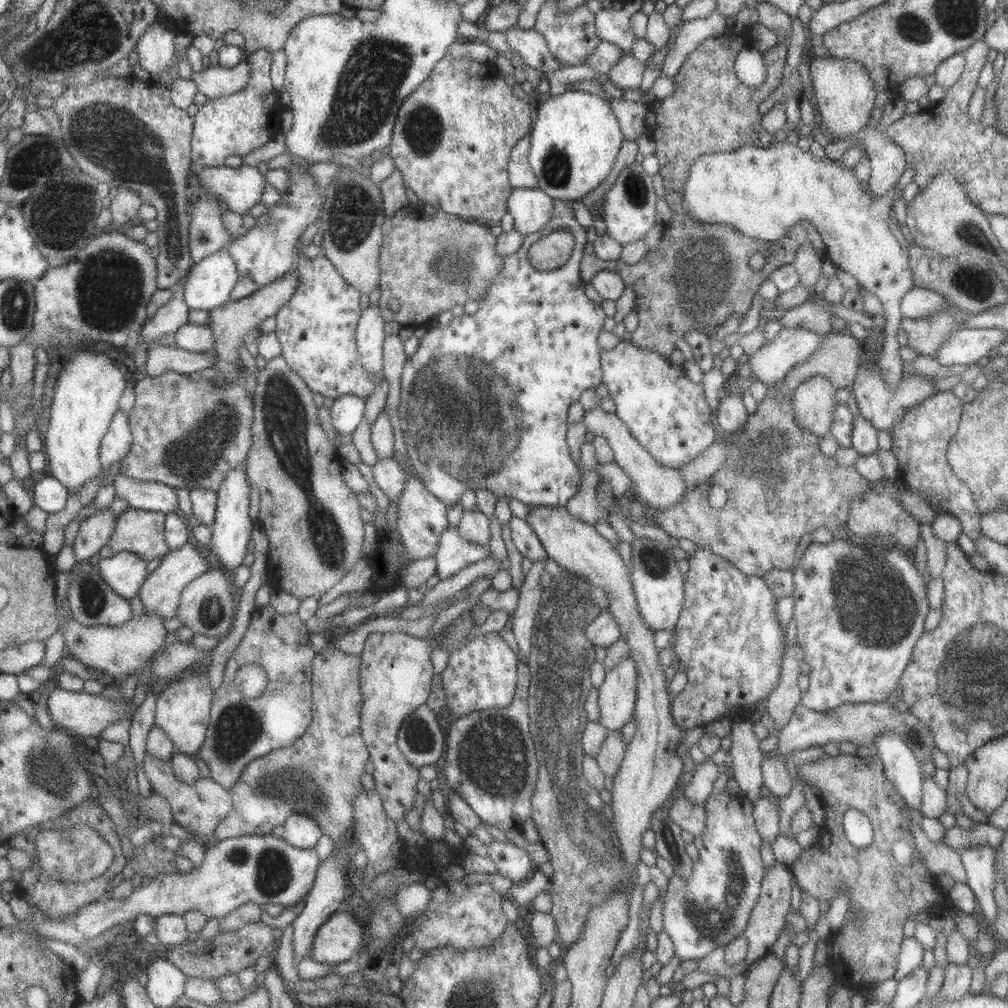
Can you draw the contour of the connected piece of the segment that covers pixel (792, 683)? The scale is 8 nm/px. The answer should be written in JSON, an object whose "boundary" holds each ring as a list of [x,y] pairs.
{"boundary":[[[794,643],[786,647],[781,664],[781,675],[777,687],[766,699],[766,712],[774,720],[774,732],[780,732],[792,718],[794,709],[800,704],[802,691],[798,687],[798,677],[802,672],[800,664],[805,662],[802,648]]]}

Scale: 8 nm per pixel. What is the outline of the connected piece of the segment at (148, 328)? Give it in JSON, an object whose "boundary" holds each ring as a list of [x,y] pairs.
{"boundary":[[[186,279],[180,282],[180,285],[175,289],[174,298],[160,308],[154,318],[148,320],[142,332],[136,337],[143,338],[151,346],[158,344],[158,338],[162,338],[166,334],[176,333],[189,323],[190,312],[193,308],[186,300],[184,288],[186,283]]]}

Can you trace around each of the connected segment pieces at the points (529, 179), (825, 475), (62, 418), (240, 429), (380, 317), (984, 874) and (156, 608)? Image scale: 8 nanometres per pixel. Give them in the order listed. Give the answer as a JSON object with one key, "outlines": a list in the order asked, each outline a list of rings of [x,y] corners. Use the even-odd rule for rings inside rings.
{"outlines":[[[[526,136],[513,148],[513,154],[508,165],[509,177],[513,188],[534,189],[537,178],[529,165],[530,137]]],[[[769,387],[767,396],[758,403],[756,412],[749,415],[743,430],[725,438],[726,463],[712,476],[713,482],[691,486],[680,503],[666,511],[654,511],[652,517],[655,524],[669,537],[692,540],[697,548],[710,549],[746,576],[762,577],[773,568],[792,571],[798,563],[796,550],[800,539],[821,526],[833,531],[843,529],[848,520],[850,502],[856,496],[864,496],[870,488],[870,482],[854,467],[842,468],[835,459],[825,456],[819,449],[819,439],[796,424],[791,396],[777,396],[775,388]],[[712,484],[724,487],[728,493],[729,499],[720,510],[709,504],[708,494]]],[[[84,348],[73,351],[73,357],[70,357],[56,382],[43,449],[50,461],[50,474],[70,489],[73,497],[104,472],[102,446],[120,411],[120,400],[128,388],[129,379],[127,369],[104,353]]],[[[168,371],[162,376],[147,375],[144,379],[140,379],[136,383],[136,403],[134,408],[129,412],[131,416],[131,424],[133,425],[134,446],[129,456],[121,462],[120,474],[126,474],[126,477],[132,477],[138,481],[154,481],[174,489],[186,489],[187,491],[194,491],[194,489],[209,489],[210,491],[218,493],[225,480],[229,478],[232,471],[237,471],[238,467],[245,466],[250,457],[250,452],[254,447],[254,421],[256,420],[257,408],[255,407],[254,397],[250,396],[250,392],[246,390],[244,383],[236,382],[221,387],[214,383],[213,380],[199,379],[194,380],[189,375],[185,375],[176,371]]],[[[368,306],[363,311],[357,341],[369,374],[381,374],[385,369],[386,321],[381,306]]],[[[983,844],[965,848],[960,852],[967,874],[967,885],[973,890],[978,903],[977,908],[981,912],[984,923],[988,925],[988,929],[991,929],[999,913],[993,893],[997,880],[995,877],[996,855],[997,849]]],[[[188,543],[182,548],[171,549],[159,564],[159,567],[150,574],[145,587],[142,588],[140,598],[146,608],[145,610],[158,613],[165,619],[174,618],[178,614],[182,594],[184,594],[186,588],[210,569],[210,560],[194,544]]]]}

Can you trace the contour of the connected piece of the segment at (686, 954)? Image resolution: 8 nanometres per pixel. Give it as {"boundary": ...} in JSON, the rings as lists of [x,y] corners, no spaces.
{"boundary":[[[725,787],[720,794],[710,797],[703,805],[706,815],[706,828],[703,834],[694,838],[698,849],[698,861],[693,864],[693,873],[688,880],[682,880],[675,874],[668,883],[662,910],[664,933],[673,945],[675,956],[682,962],[702,959],[716,948],[725,947],[734,938],[744,935],[748,919],[761,891],[761,882],[766,874],[766,867],[760,858],[761,836],[757,831],[753,817],[753,802],[742,798],[739,792]]]}

